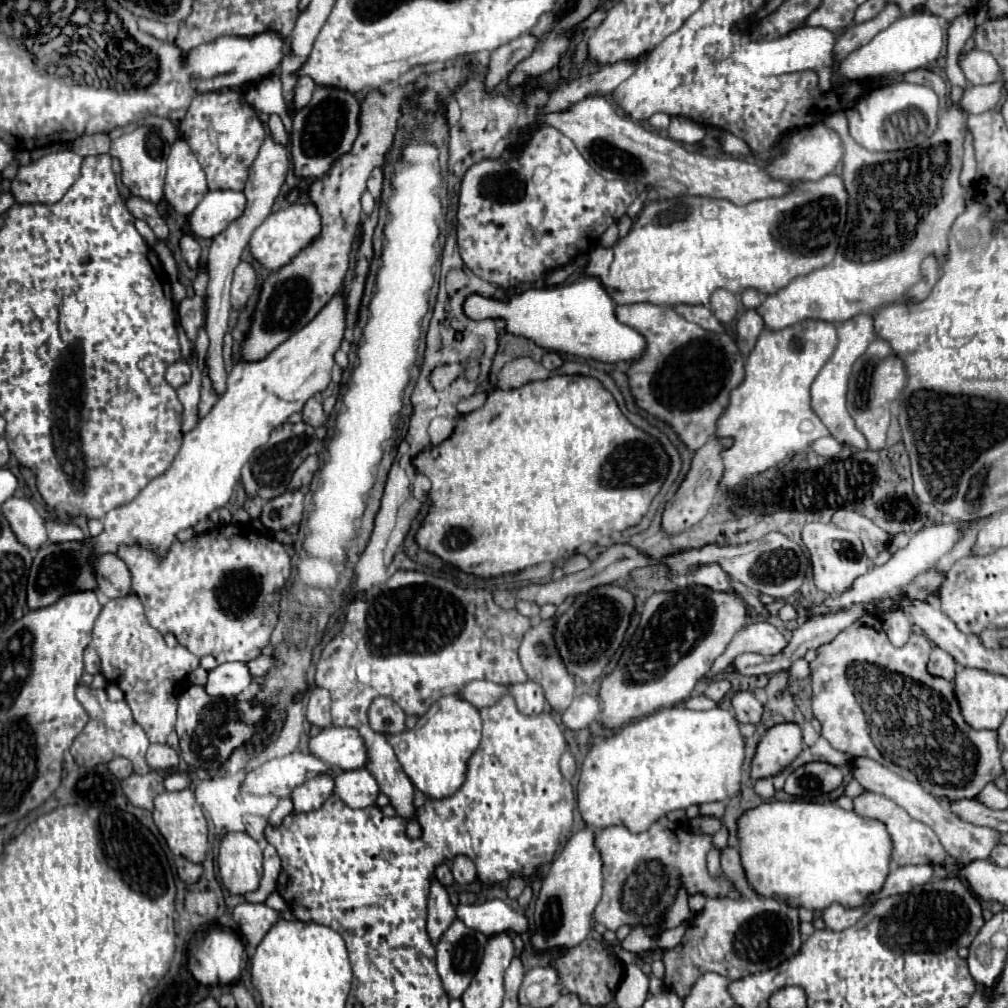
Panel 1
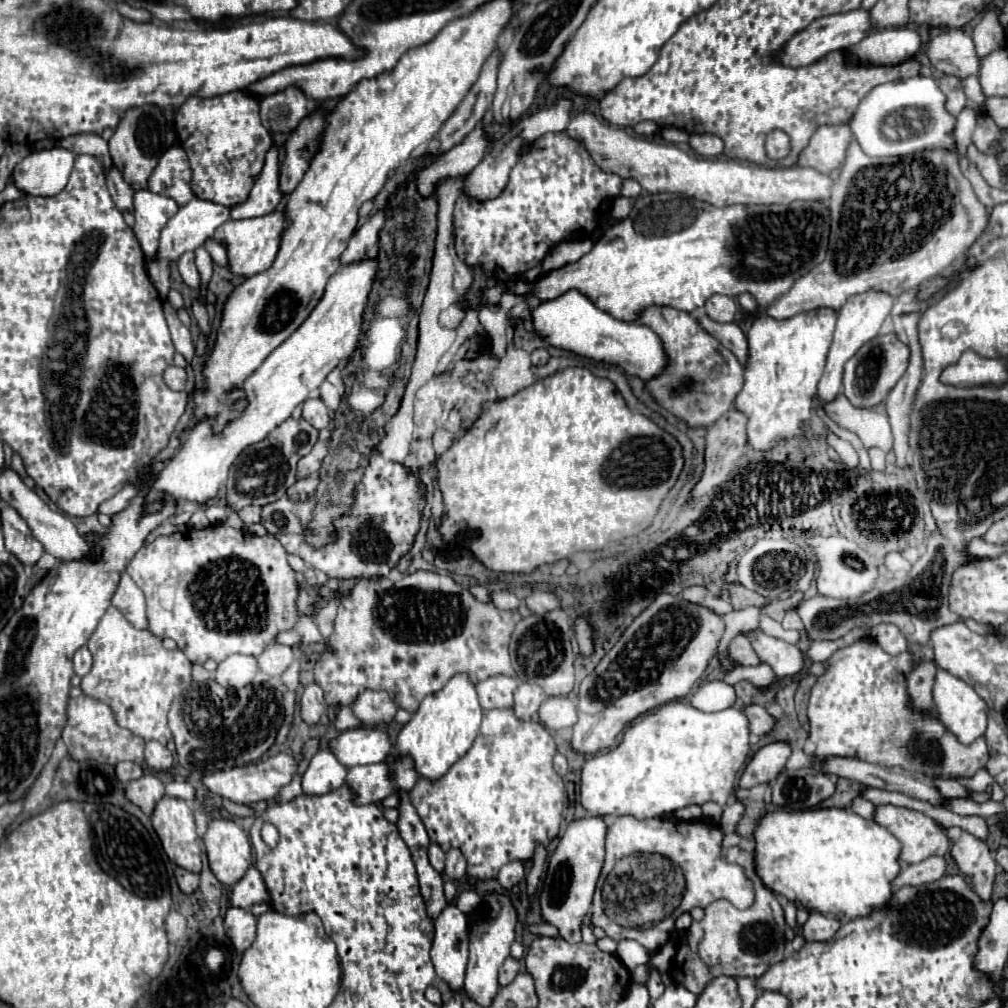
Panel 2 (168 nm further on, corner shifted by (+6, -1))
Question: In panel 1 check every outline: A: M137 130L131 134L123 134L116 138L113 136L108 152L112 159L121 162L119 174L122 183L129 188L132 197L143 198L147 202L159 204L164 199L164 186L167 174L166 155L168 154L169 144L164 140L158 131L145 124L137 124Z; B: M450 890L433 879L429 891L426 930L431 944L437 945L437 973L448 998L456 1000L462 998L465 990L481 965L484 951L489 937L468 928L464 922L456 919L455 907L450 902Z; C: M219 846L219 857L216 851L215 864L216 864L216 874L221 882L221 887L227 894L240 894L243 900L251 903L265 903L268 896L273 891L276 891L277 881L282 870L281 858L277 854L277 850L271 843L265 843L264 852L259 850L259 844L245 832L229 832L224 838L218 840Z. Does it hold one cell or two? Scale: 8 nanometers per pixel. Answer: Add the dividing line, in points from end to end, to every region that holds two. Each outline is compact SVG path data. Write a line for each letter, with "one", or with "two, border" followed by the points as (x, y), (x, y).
A: one
B: two, border (456, 919), (444, 931), (436, 944)
C: two, border (264, 852), (260, 882), (255, 891), (250, 891), (242, 897)

